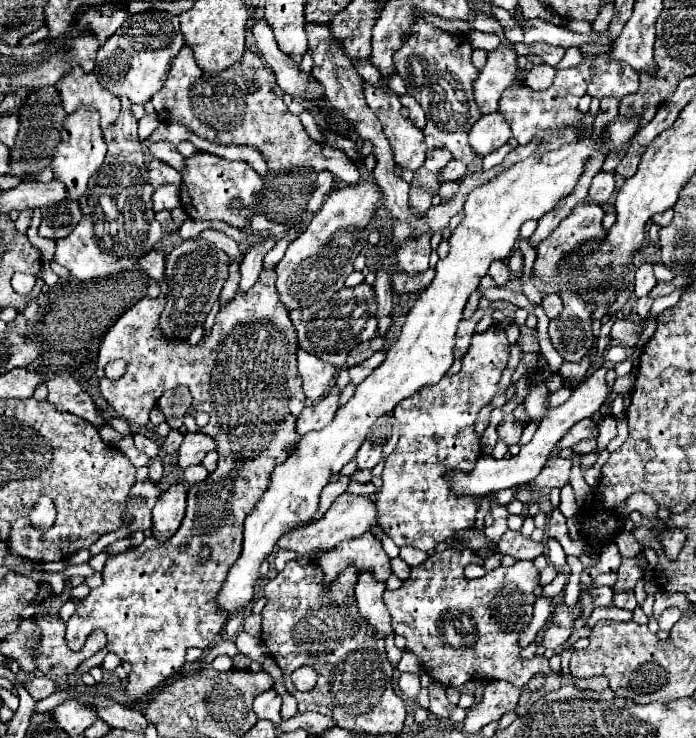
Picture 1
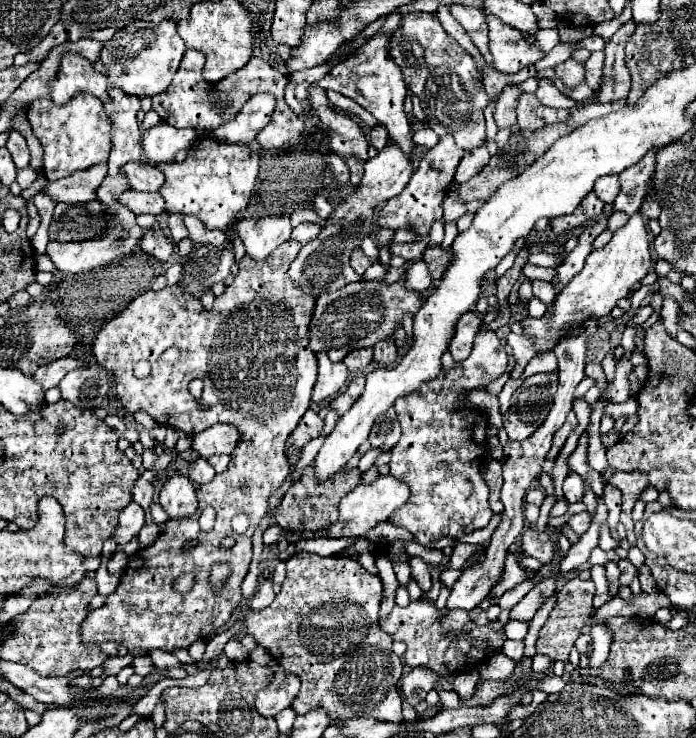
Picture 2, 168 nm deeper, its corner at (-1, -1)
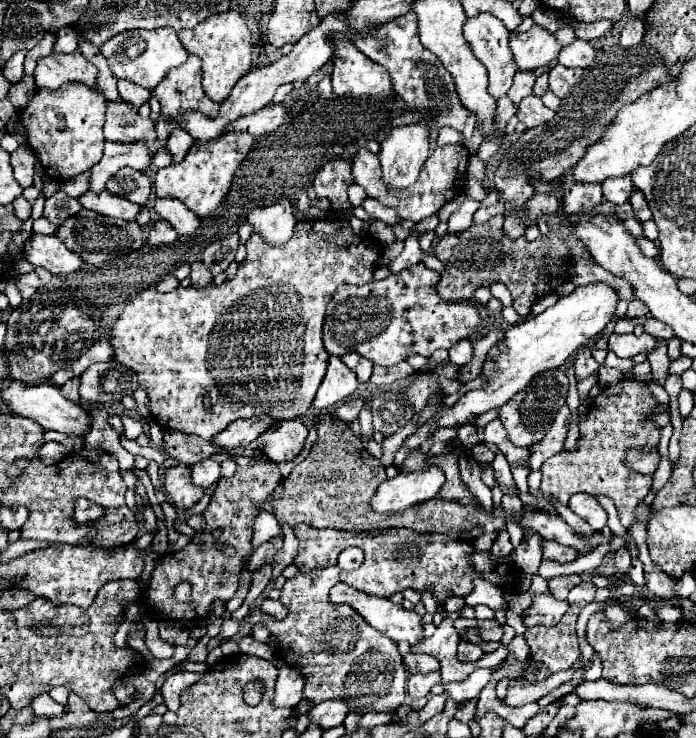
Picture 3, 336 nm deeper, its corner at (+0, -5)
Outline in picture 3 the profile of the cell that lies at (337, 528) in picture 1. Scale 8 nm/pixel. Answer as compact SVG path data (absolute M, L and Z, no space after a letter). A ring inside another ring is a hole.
M431 466L425 472L397 474L391 480L381 482L379 490L373 494L369 508L379 514L403 512L419 502L425 502L437 494L443 486L445 476L439 468Z

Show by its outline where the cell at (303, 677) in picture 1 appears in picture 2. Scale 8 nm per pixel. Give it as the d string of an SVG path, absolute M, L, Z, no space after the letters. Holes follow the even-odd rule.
M280 664L274 666L274 678L266 690L256 696L256 710L262 716L276 716L284 708L288 708L294 696L300 690L300 678L292 672L286 672Z

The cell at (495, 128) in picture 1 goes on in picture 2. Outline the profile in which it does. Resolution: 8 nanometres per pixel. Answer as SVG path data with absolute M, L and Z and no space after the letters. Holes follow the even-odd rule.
M516 84L504 86L504 90L496 102L496 108L494 108L494 120L496 120L498 128L516 124L516 106L518 106L520 94L522 94L522 90Z

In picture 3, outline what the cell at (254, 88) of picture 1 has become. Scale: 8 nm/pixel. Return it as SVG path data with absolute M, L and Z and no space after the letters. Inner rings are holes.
M189 56L183 66L169 70L153 90L153 96L161 104L161 114L169 118L179 118L191 110L203 112L209 118L219 114L219 104L201 88L201 60L197 56Z

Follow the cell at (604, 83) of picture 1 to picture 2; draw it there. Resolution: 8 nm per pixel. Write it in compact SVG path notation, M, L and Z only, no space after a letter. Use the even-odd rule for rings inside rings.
M596 51L586 62L586 84L592 90L598 90L600 82L602 82L602 64L604 62L604 52Z

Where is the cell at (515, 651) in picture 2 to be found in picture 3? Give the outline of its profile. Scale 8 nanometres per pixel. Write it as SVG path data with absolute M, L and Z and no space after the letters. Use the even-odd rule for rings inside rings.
M503 660L503 662L501 662L499 666L495 666L495 668L479 668L479 670L475 670L467 680L463 680L463 682L449 682L445 685L445 690L457 703L461 703L463 700L469 700L469 698L477 696L477 694L485 688L485 684L493 678L493 674L495 674L499 668L503 668L505 664L507 664L507 662Z

